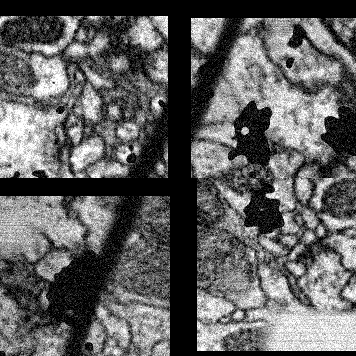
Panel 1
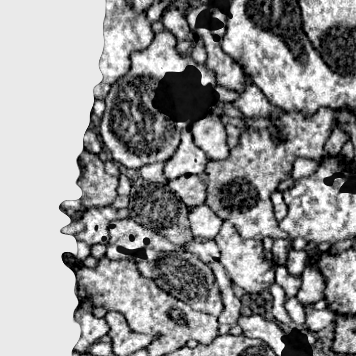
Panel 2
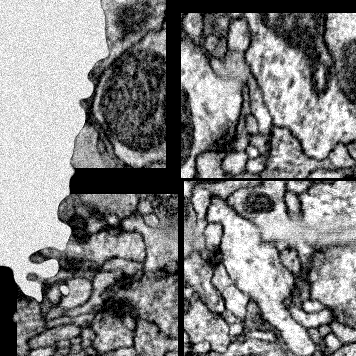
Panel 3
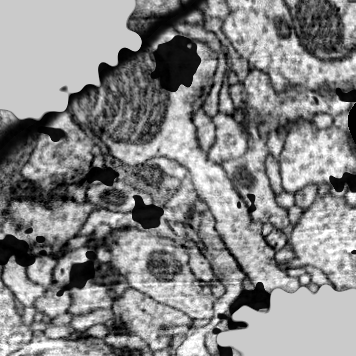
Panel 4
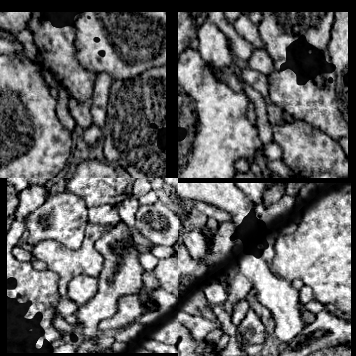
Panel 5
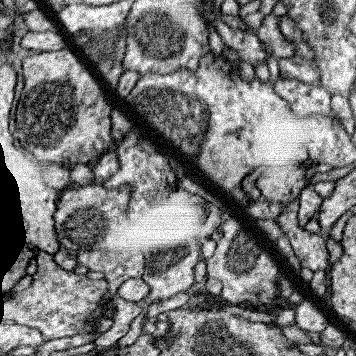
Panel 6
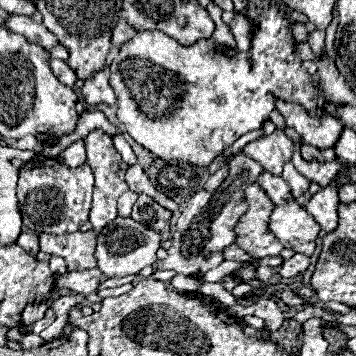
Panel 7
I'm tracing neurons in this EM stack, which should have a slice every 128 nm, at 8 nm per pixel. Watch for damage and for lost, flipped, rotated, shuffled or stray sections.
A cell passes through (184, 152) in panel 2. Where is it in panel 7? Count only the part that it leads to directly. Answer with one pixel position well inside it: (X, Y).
(272, 151)

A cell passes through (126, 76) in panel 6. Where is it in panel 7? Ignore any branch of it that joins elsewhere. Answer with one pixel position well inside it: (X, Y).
(124, 31)

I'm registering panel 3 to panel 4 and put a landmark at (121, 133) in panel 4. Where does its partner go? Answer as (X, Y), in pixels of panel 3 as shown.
(130, 133)

